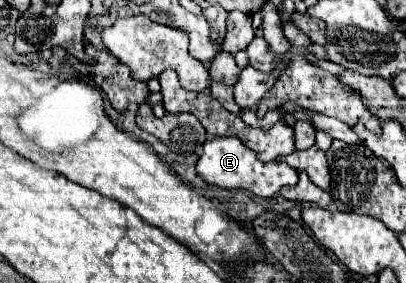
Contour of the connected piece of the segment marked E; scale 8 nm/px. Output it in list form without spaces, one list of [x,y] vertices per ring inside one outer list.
[[[216,137],[212,141],[208,139],[204,145],[204,153],[198,159],[196,171],[210,185],[224,187],[224,189],[248,189],[260,197],[272,197],[282,187],[286,185],[294,187],[298,183],[298,171],[292,169],[288,163],[278,163],[278,161],[262,163],[258,161],[256,153],[246,149],[242,141],[238,141],[236,137]]]

